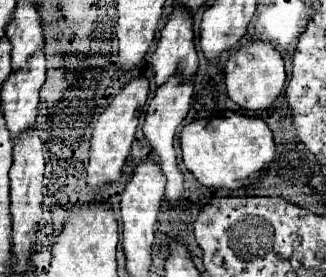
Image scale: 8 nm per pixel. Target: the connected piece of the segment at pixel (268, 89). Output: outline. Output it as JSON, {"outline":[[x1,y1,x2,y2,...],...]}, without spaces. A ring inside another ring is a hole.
{"outline":[[246,44,240,46,226,62,226,92,232,102,236,102,244,112,262,112,274,106,282,94,286,82,284,60,272,44]]}

